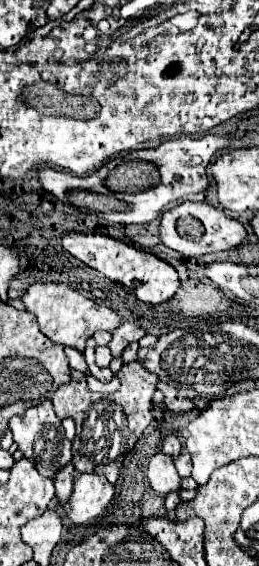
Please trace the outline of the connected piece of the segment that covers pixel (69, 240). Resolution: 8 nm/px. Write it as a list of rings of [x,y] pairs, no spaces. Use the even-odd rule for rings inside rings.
[[[66,232],[62,236],[62,244],[64,248],[78,260],[82,260],[84,264],[88,264],[90,268],[102,272],[106,278],[110,278],[112,282],[120,282],[122,286],[130,288],[138,300],[146,302],[146,304],[160,304],[160,302],[168,302],[176,290],[180,288],[180,278],[174,266],[170,266],[168,262],[164,262],[162,258],[138,250],[134,246],[128,246],[120,240],[102,236],[102,234],[78,234],[78,232]]]

